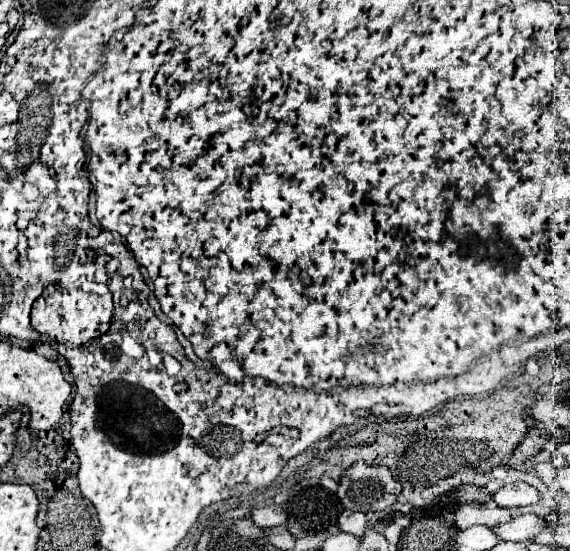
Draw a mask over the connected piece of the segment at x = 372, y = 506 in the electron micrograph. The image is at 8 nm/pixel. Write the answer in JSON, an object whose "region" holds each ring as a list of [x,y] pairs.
{"region":[[[357,462],[341,476],[337,496],[345,508],[367,514],[389,508],[401,490],[403,486],[385,466],[365,466]]]}

